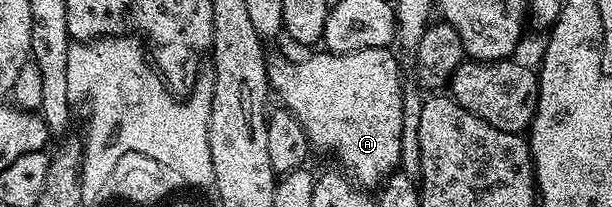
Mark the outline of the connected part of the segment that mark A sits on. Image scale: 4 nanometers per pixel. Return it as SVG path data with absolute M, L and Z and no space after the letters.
M382 46L344 54L322 52L304 62L272 57L267 63L270 89L279 93L283 101L280 102L282 109L289 111L301 128L305 128L305 136L311 141L312 151L320 150L327 154L332 150L339 157L338 165L363 188L378 187L387 175L396 173L401 156L401 108L405 79L399 71L399 62L393 51Z

